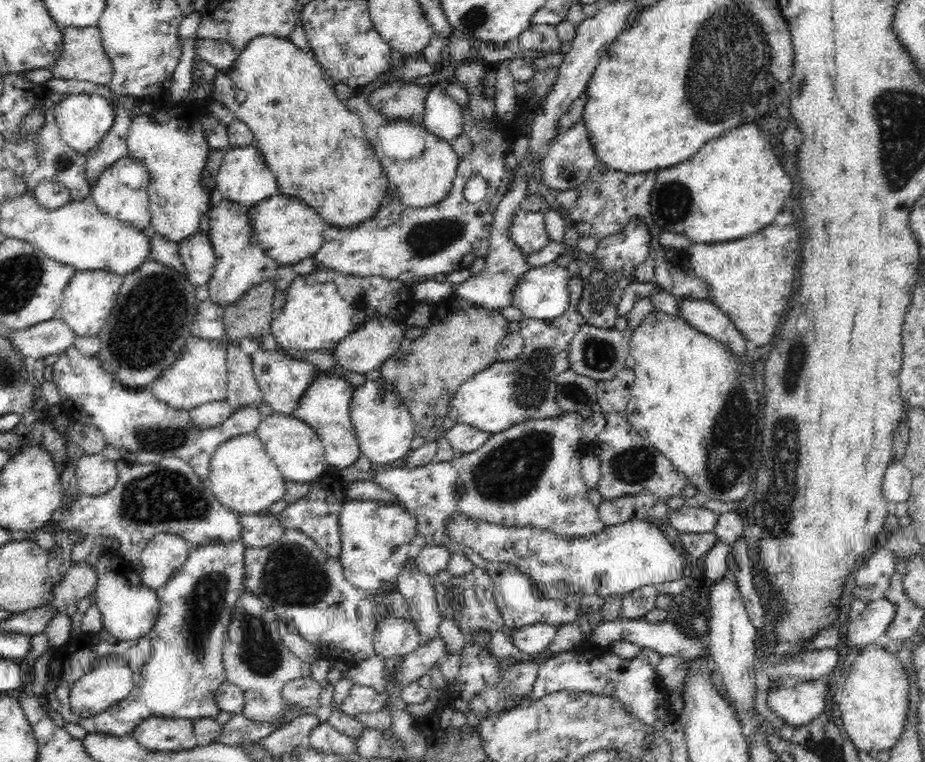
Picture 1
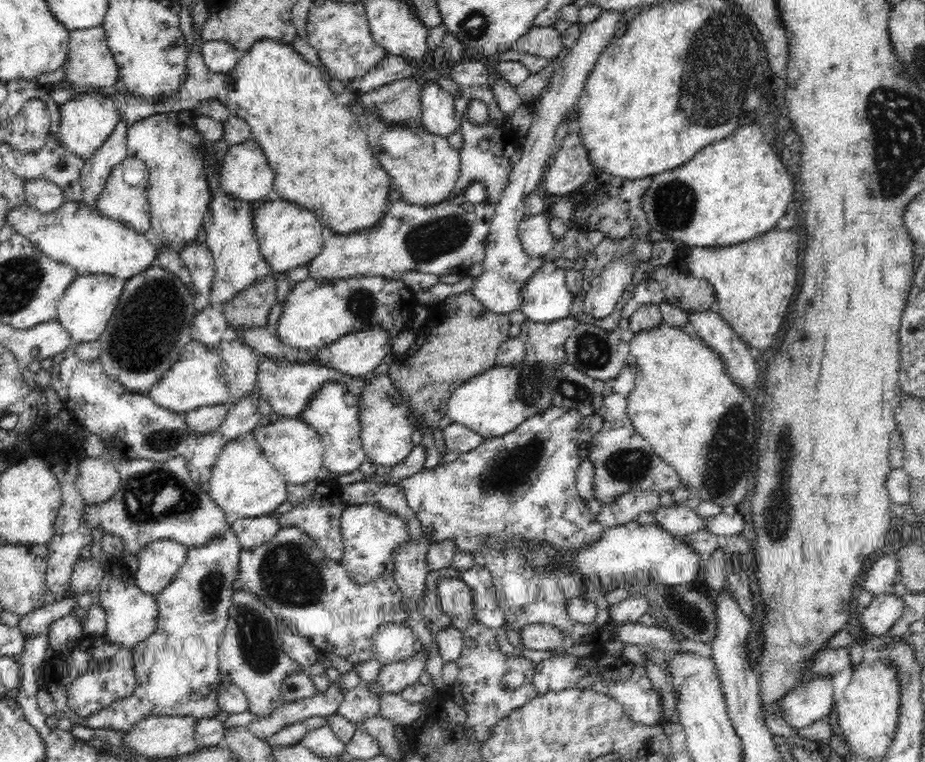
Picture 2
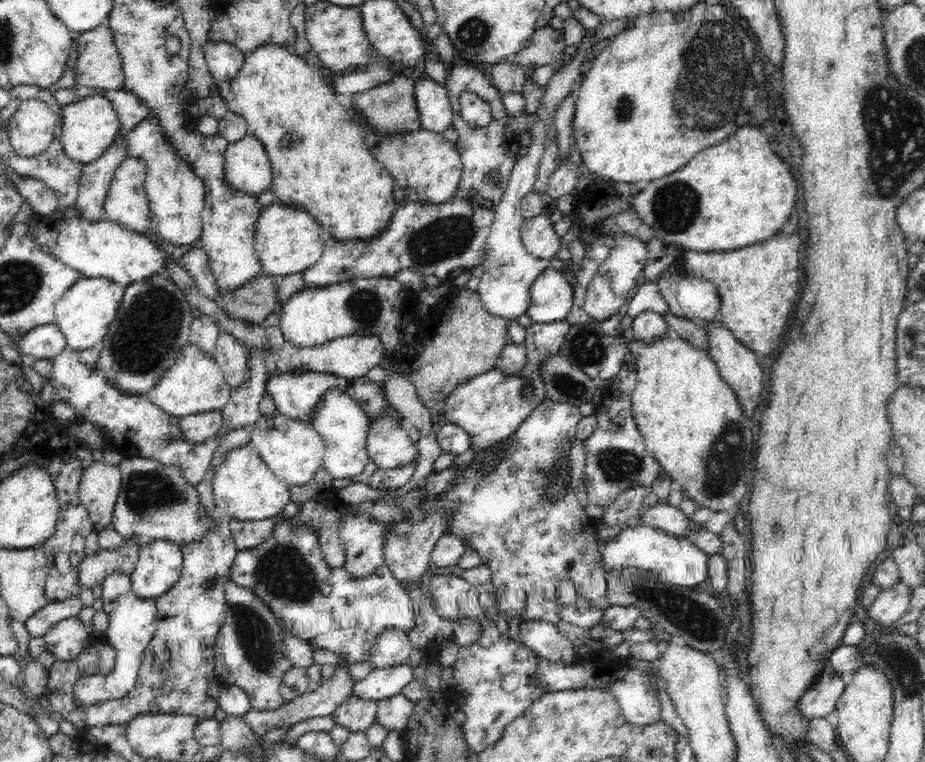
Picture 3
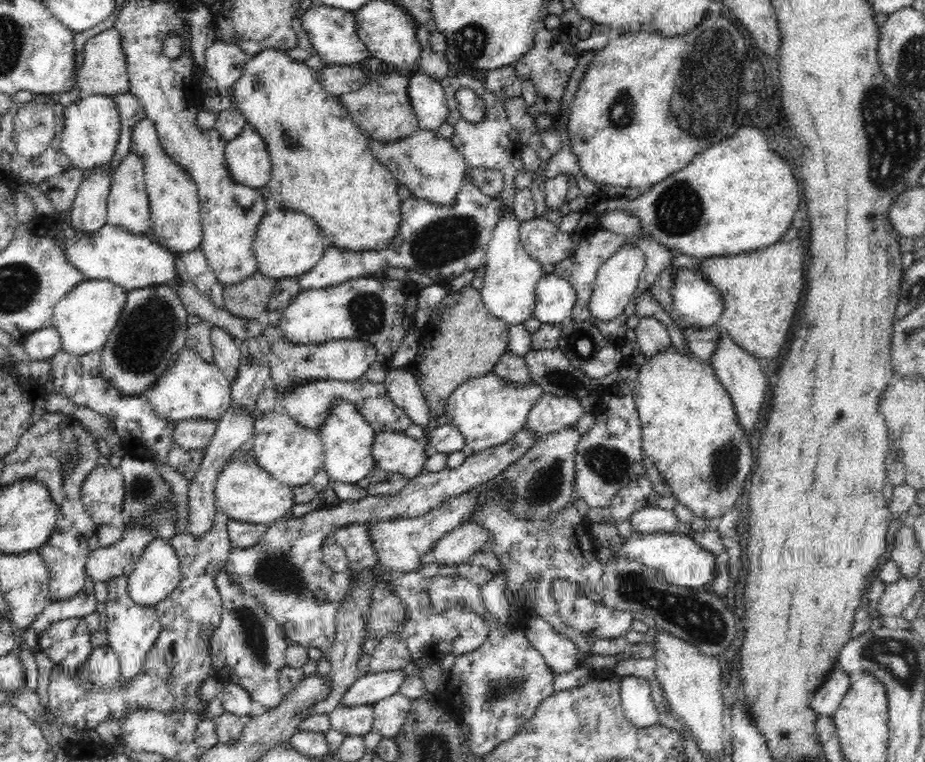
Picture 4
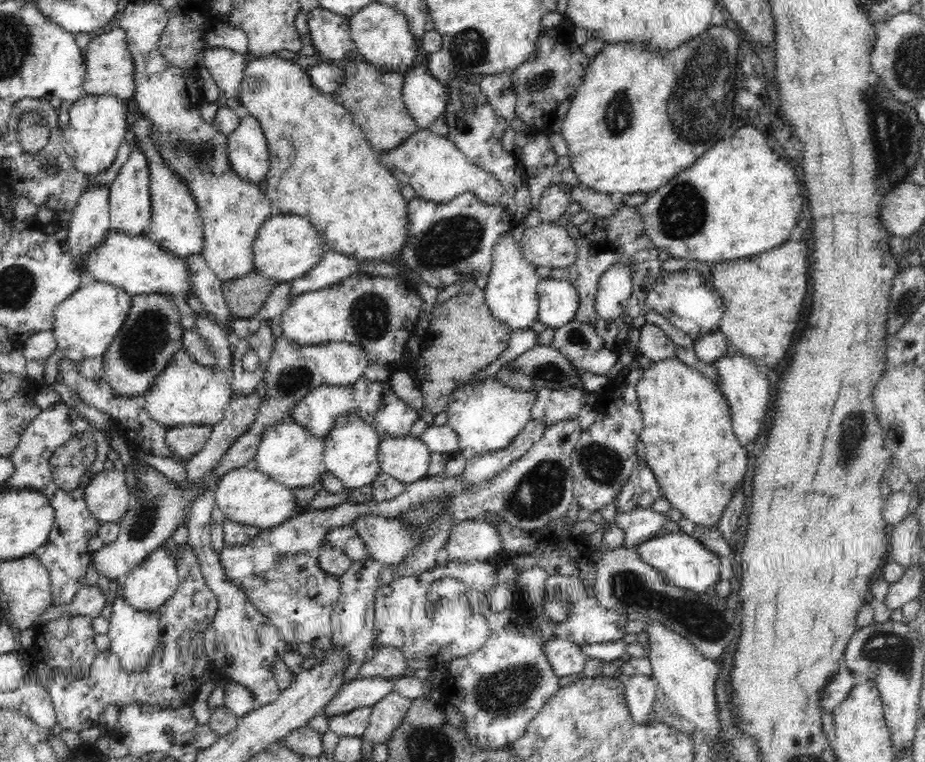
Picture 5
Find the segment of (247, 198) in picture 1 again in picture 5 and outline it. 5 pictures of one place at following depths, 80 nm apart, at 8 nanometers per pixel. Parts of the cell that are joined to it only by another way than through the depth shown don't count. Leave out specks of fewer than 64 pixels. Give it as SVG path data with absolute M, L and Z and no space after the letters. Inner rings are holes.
M253 116L242 117L238 128L228 136L227 159L231 169L242 180L256 185L266 180L268 144L258 120Z

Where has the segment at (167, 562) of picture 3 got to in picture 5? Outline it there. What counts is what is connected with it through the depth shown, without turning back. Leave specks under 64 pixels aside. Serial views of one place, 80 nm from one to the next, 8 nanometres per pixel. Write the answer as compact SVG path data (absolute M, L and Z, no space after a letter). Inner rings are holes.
M166 546L154 550L122 582L122 595L140 612L157 612L180 584L177 561Z

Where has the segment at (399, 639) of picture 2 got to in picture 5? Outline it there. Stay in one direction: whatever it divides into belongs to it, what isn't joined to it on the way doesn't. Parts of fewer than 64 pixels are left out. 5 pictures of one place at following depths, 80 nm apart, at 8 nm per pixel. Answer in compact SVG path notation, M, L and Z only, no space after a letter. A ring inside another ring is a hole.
M378 647L372 659L360 666L358 678L386 677L398 680L407 668L402 650L396 647Z

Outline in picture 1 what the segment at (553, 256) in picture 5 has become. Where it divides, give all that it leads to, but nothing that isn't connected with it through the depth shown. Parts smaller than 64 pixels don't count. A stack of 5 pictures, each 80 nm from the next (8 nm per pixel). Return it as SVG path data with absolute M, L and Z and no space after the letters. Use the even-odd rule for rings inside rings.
M524 208L518 209L514 215L509 235L526 257L532 252L542 250L550 241L545 229L543 212L532 212Z

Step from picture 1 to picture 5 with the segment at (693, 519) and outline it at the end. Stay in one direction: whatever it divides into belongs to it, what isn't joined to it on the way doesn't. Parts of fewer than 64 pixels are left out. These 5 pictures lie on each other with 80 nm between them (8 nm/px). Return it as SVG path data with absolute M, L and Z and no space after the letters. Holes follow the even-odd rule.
M651 507L618 513L616 516L616 525L625 533L623 546L626 548L652 539L663 531L668 522L666 514L655 512Z

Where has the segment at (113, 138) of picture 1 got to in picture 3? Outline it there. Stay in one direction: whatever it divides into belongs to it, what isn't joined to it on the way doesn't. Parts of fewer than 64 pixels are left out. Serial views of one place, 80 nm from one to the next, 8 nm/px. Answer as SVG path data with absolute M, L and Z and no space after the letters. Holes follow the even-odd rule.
M123 135L114 138L114 144L101 157L91 163L83 164L78 196L74 207L76 211L98 222L104 218L104 201L108 194L112 177L118 165L127 157Z

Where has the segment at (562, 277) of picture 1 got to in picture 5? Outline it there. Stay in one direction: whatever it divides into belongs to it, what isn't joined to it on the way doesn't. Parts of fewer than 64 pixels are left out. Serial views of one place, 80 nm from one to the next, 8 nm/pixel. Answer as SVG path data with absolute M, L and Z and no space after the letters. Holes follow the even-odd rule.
M544 278L537 285L539 307L537 318L546 327L560 328L575 318L579 294L566 279Z

